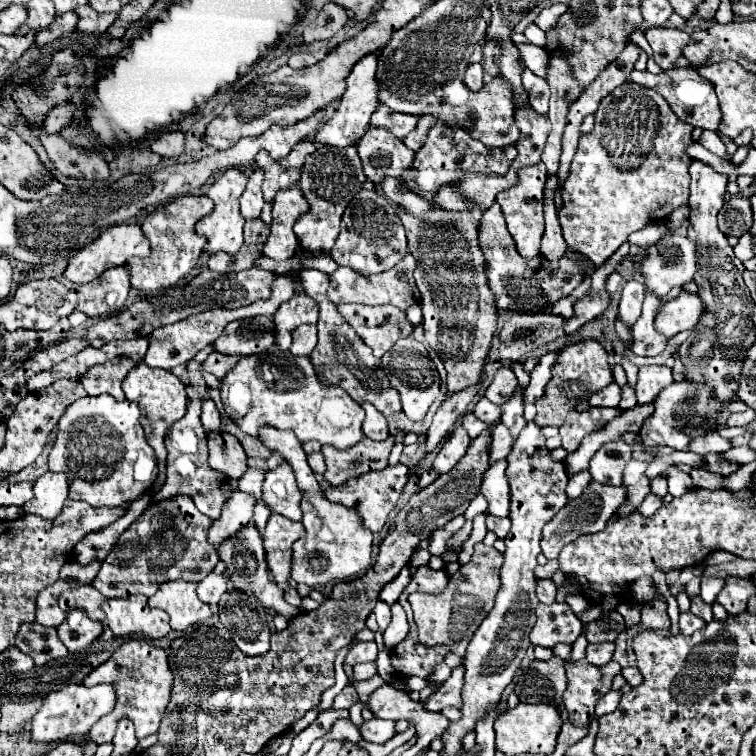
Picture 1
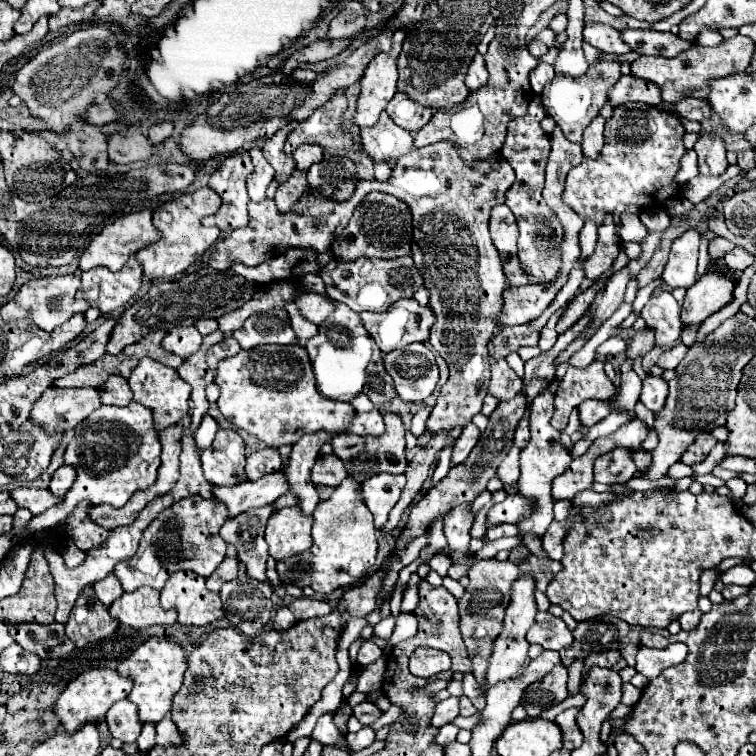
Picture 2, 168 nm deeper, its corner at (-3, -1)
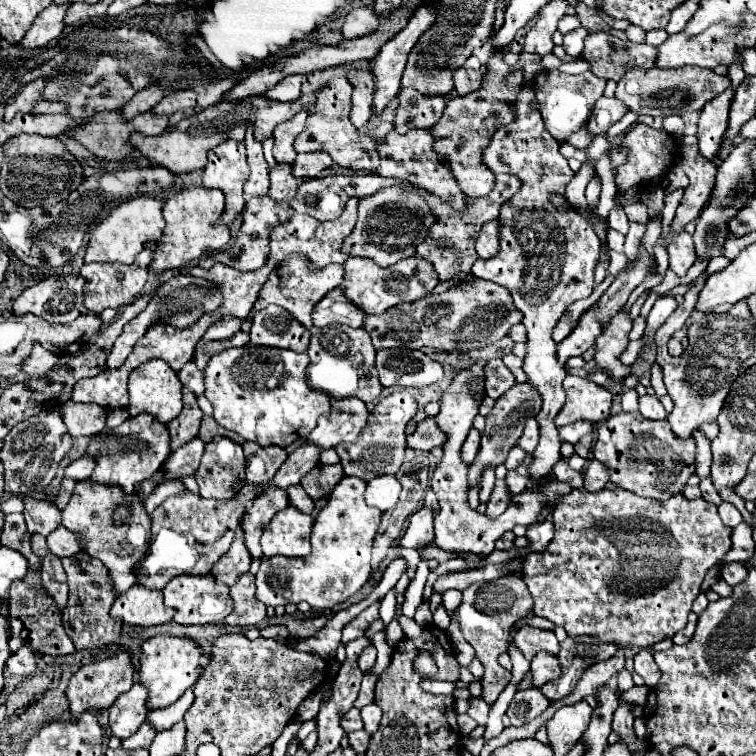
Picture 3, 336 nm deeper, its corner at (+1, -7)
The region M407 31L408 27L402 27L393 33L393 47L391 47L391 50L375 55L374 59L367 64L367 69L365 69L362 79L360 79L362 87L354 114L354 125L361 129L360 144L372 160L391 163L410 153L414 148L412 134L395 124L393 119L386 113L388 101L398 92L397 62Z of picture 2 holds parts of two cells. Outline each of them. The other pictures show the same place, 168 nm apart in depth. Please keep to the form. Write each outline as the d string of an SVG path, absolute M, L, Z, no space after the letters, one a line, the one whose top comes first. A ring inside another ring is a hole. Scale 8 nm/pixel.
M402 27L392 35L393 47L389 52L378 53L367 64L362 79L361 93L358 97L354 125L359 129L373 126L380 113L386 110L388 101L398 92L398 58L406 37L408 27Z
M386 110L373 126L360 131L360 144L372 160L391 163L414 148L412 134L395 124Z

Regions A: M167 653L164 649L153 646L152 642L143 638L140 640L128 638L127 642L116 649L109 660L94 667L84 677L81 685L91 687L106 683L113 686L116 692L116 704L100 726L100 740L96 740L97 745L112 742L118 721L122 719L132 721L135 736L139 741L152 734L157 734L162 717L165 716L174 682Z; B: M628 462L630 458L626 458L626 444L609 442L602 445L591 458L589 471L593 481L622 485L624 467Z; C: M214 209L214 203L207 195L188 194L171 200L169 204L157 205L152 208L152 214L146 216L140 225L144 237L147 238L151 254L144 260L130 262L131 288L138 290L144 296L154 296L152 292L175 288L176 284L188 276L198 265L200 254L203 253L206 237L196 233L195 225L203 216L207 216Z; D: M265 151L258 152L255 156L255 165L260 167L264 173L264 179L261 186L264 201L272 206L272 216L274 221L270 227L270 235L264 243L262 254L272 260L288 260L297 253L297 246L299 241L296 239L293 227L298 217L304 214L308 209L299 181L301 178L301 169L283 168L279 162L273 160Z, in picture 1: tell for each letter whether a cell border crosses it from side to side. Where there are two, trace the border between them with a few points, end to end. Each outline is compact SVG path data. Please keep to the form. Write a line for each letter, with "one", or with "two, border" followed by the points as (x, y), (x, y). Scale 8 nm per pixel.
A: one
B: one
C: one
D: two, border (298, 185), (283, 188), (273, 198), (273, 203)

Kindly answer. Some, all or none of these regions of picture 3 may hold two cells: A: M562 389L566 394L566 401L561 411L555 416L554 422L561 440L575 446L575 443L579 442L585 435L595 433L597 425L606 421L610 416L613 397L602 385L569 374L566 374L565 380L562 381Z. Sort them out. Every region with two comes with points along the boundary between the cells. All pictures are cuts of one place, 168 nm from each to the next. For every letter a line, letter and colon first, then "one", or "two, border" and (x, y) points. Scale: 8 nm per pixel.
A: two, border (596, 425), (588, 419), (578, 419), (558, 428)

